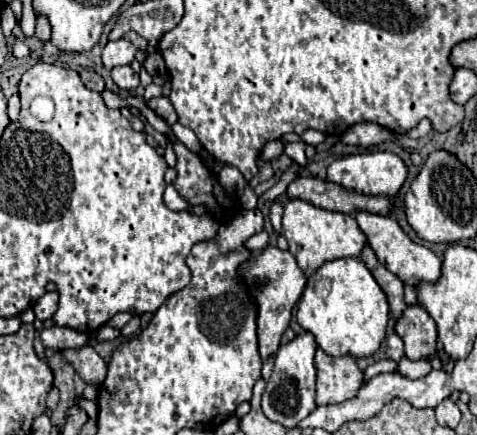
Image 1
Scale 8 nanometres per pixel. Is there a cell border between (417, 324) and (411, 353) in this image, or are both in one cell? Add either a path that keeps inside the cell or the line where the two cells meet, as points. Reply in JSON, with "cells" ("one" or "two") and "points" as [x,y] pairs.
{"cells":"one","points":[[417,339]]}

